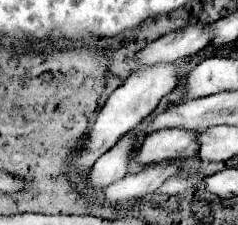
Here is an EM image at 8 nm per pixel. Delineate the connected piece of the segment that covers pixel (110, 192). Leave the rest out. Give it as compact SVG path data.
M175 162L165 164L151 164L135 174L127 174L125 178L113 182L103 190L103 200L109 204L125 204L143 200L145 196L153 194L169 176L177 174L179 166Z

